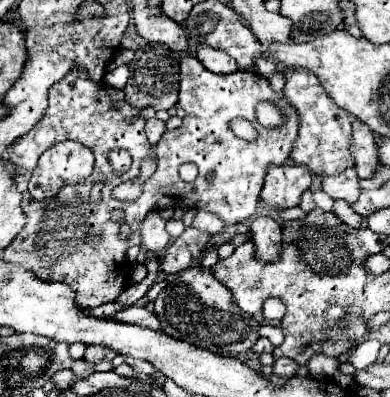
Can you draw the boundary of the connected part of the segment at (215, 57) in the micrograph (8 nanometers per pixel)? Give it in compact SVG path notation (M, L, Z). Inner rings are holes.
M206 44L198 46L198 56L196 58L204 64L204 68L208 68L210 72L216 72L216 74L228 74L228 72L238 70L236 60L232 56L228 56L222 50L214 50L212 46L206 46Z

